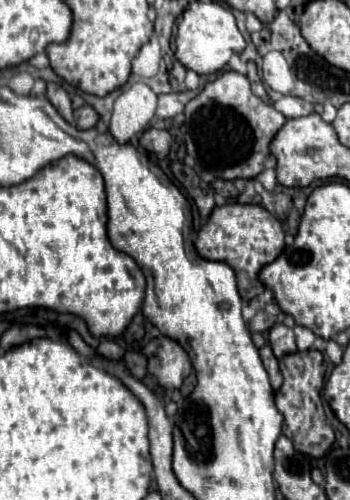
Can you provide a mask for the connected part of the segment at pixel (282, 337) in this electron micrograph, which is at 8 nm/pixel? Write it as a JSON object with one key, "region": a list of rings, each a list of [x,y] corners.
{"region":[[[273,325],[271,331],[269,331],[269,343],[271,343],[271,349],[275,353],[277,359],[281,359],[283,355],[287,353],[295,353],[297,347],[295,347],[295,335],[293,335],[293,329],[287,327],[287,325]]]}

